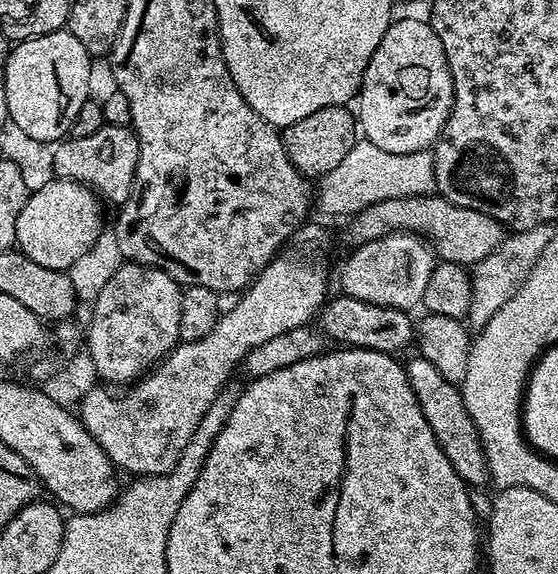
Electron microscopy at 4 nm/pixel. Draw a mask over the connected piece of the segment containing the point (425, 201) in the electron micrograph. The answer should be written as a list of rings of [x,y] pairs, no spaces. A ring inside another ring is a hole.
[[[439,194],[387,198],[357,212],[346,224],[349,225],[345,228],[345,236],[350,240],[350,245],[375,242],[396,232],[411,232],[428,241],[441,260],[466,266],[478,264],[483,258],[487,258],[487,254],[491,254],[491,250],[495,250],[507,235],[507,229],[495,222],[495,218],[479,214],[479,210],[455,206]]]

